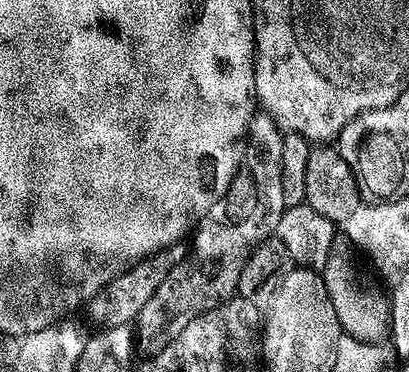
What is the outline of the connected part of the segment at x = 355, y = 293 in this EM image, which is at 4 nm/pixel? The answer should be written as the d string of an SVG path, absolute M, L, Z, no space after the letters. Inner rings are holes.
M347 243L333 244L322 273L325 288L329 292L330 302L334 304L334 311L343 328L343 335L352 336L364 343L379 344L389 339L392 305L389 297L379 287L367 288L362 281L356 280L356 264L352 261L352 255L354 255L353 249Z

